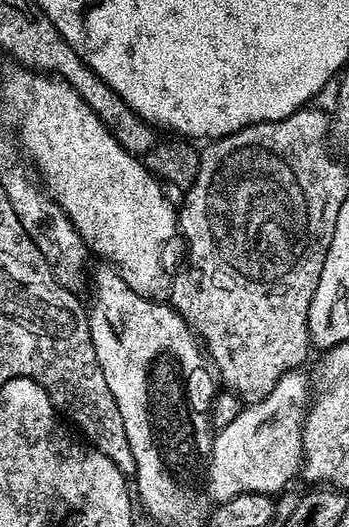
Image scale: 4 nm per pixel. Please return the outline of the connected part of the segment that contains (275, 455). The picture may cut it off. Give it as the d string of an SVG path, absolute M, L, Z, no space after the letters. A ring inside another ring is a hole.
M293 371L278 382L274 391L260 401L245 404L240 414L226 428L219 430L212 441L212 454L208 457L208 493L213 502L229 501L243 493L267 493L276 495L279 489L288 485L292 476L299 474L304 461L304 448L302 447L302 431L306 410L310 404L308 381L303 372Z

